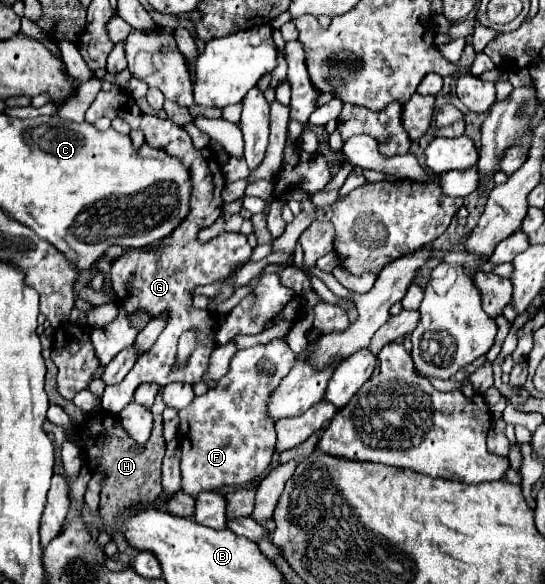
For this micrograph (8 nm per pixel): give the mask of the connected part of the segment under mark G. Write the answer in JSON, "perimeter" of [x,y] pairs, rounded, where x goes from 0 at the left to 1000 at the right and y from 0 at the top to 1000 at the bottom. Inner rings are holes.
{"perimeter":[[[259,195],[255,223],[270,233],[270,243],[281,253],[303,257],[310,267],[328,271],[332,281],[343,284],[347,301],[350,301],[350,363],[310,404],[292,411],[288,425],[281,425],[281,428],[277,425],[233,425],[229,435],[222,435],[204,452],[204,483],[207,483],[207,493],[211,493],[222,527],[218,527],[218,541],[200,558],[185,562],[182,572],[167,572],[167,586],[174,592],[182,616],[204,616],[218,599],[226,599],[233,589],[240,589],[248,582],[251,568],[233,551],[233,541],[244,531],[266,527],[277,541],[288,541],[299,531],[310,534],[310,551],[306,551],[303,565],[292,572],[281,596],[255,613],[250,628],[240,632],[239,642],[233,642],[224,654],[193,664],[185,695],[189,695],[189,702],[211,705],[211,709],[218,709],[233,695],[233,688],[244,685],[244,671],[262,654],[284,654],[292,661],[303,661],[310,654],[336,651],[347,658],[361,658],[372,647],[372,640],[380,637],[380,627],[383,627],[383,603],[387,603],[387,586],[394,582],[398,545],[391,548],[391,541],[383,541],[376,531],[354,527],[350,497],[358,490],[387,486],[402,476],[420,473],[424,462],[439,459],[461,438],[461,421],[453,418],[453,404],[446,404],[439,397],[409,397],[376,418],[365,411],[365,397],[372,390],[387,387],[402,373],[406,349],[409,349],[406,325],[413,318],[413,305],[409,305],[398,271],[391,274],[391,260],[383,253],[361,257],[350,243],[350,233],[343,229],[343,223],[314,212],[314,205],[306,205],[306,202]],[[347,562],[361,562],[365,589],[358,596],[358,606],[350,606],[343,630],[321,634],[317,623],[321,623],[325,582]]]}

